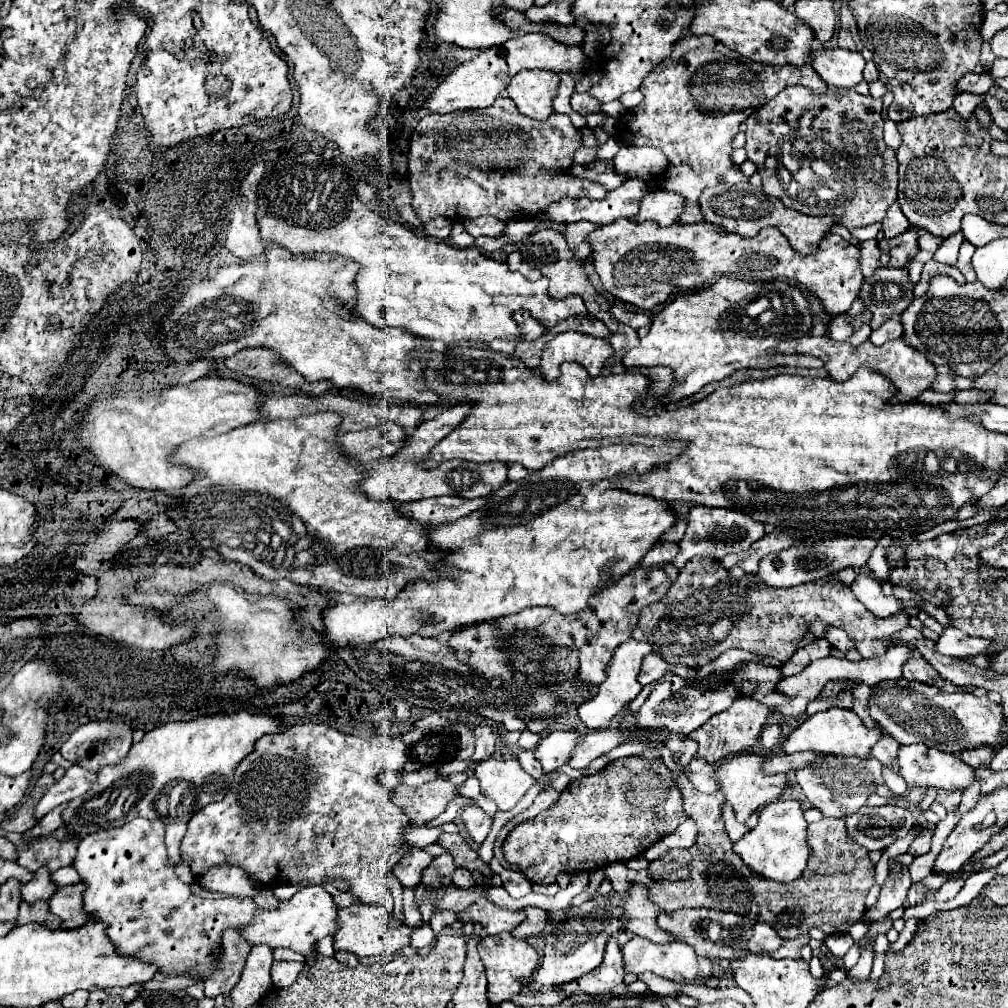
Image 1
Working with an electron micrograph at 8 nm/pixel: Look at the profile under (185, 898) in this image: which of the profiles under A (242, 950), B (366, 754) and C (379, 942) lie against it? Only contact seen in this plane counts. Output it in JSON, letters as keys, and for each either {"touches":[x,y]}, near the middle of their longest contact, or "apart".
{"A":{"touches":[221,948]},"B":{"touches":[312,886]},"C":{"touches":[336,922]}}

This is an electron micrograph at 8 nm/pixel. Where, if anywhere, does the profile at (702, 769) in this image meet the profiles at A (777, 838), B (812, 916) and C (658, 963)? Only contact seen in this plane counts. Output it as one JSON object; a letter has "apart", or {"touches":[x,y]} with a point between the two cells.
{"A":"apart","B":{"touches":[698,790]},"C":"apart"}

